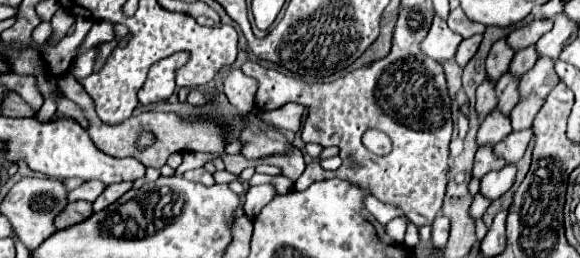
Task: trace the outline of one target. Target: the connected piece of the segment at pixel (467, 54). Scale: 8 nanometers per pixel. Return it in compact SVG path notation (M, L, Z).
M475 34L475 36L471 36L471 38L465 38L461 44L459 44L459 48L457 48L457 54L455 54L455 60L457 60L457 64L461 66L461 68L465 68L465 64L473 58L473 54L477 52L477 48L479 48L479 44L481 44L481 34Z

